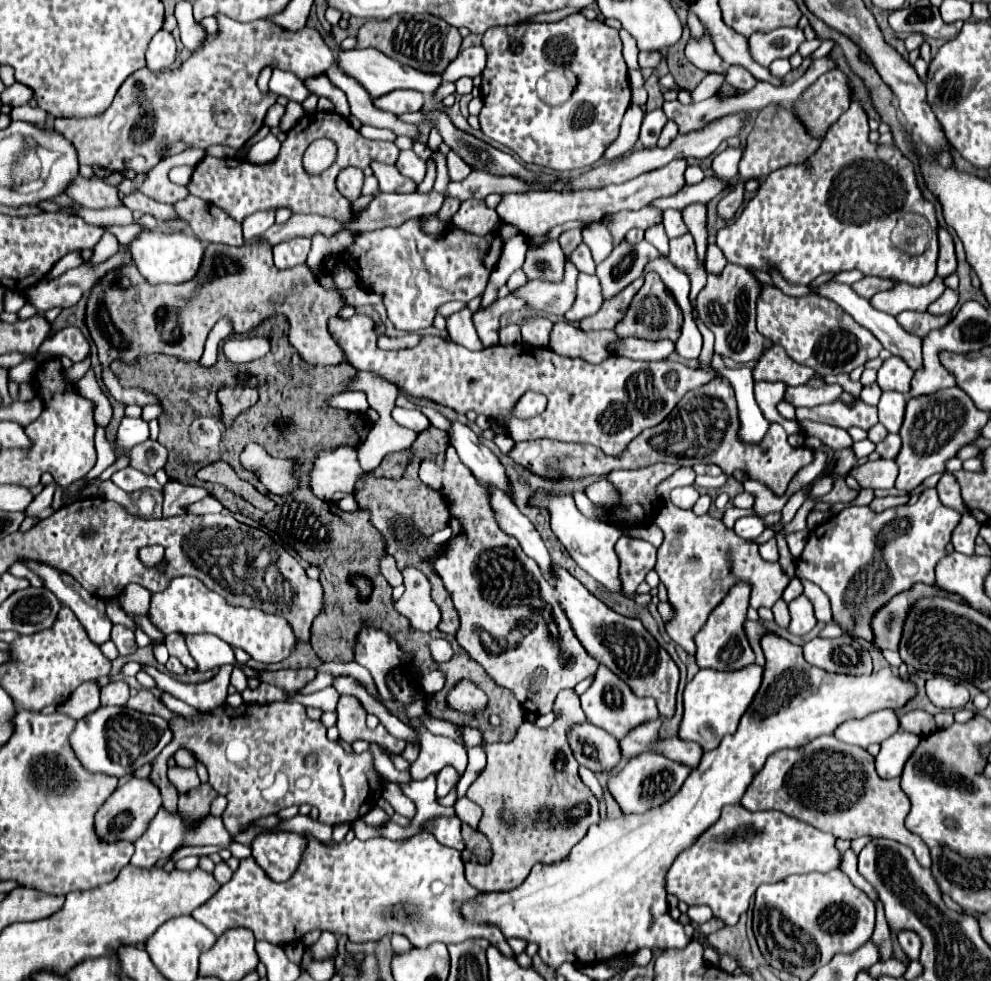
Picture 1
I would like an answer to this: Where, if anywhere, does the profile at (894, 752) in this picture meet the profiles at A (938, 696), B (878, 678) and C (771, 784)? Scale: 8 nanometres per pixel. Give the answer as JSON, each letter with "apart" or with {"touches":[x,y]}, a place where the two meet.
{"A":"apart","B":"apart","C":{"touches":[879,775]}}

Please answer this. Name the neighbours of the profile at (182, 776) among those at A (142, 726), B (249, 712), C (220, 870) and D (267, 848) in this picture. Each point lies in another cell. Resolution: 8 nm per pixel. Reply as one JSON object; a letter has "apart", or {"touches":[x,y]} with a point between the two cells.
{"A":"apart","B":{"touches":[171,782]},"C":"apart","D":"apart"}

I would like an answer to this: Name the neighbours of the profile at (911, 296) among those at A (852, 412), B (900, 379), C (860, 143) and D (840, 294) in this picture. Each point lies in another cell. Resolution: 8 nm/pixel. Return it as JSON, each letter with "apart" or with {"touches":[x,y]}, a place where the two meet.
{"A":"apart","B":"apart","C":{"touches":[914,284]},"D":{"touches":[881,310]}}

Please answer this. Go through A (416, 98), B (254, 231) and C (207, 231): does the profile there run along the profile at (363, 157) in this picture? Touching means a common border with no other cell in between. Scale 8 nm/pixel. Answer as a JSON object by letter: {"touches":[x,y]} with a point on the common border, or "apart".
{"A":"apart","B":{"touches":[257,211]},"C":{"touches":[217,206]}}

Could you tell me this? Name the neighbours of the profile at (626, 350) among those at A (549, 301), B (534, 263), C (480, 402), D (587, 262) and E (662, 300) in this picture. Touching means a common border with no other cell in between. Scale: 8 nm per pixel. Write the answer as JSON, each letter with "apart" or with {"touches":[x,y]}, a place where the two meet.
{"A":"apart","B":"apart","C":{"touches":[640,360]},"D":"apart","E":{"touches":[647,339]}}

